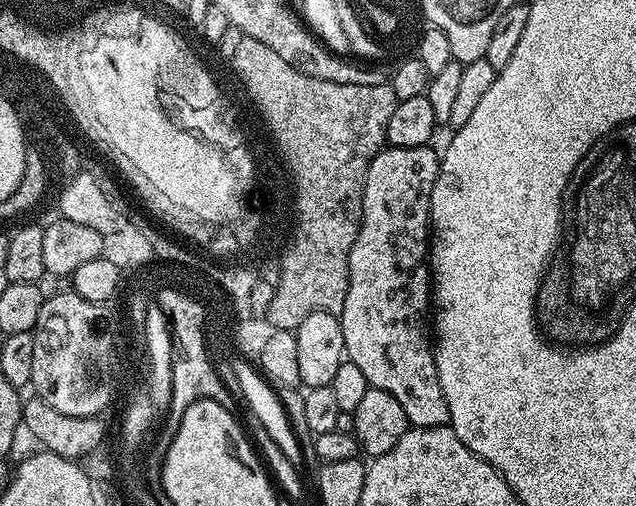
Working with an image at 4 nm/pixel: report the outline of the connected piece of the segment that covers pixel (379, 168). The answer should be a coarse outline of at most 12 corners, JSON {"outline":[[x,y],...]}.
{"outline":[[432,146],[365,178],[339,316],[410,427],[448,424],[431,323]]}

